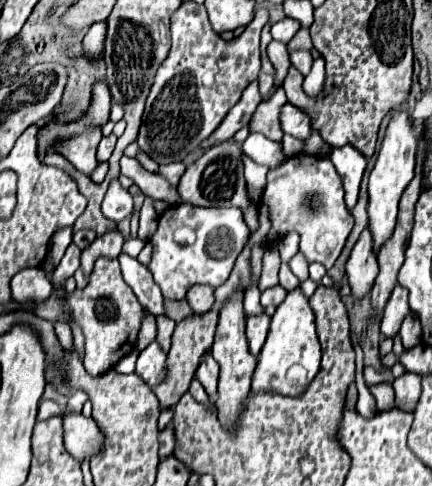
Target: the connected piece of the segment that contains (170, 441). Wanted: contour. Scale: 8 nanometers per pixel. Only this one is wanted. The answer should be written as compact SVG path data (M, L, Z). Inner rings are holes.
M168 426L166 430L160 432L160 460L172 456L172 450L174 450L174 432Z

